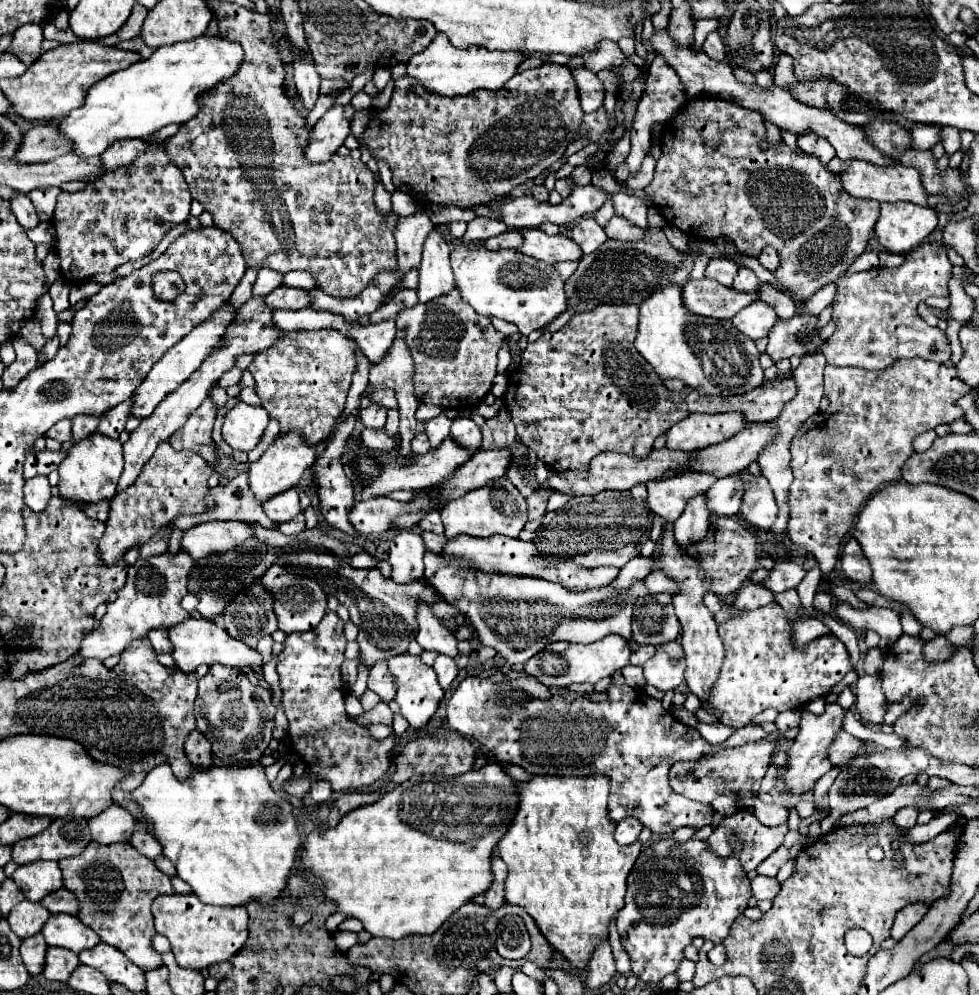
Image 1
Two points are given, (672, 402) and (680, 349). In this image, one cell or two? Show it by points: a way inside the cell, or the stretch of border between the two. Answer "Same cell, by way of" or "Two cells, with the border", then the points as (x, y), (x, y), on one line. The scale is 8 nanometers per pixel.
Two cells, with the border (685, 388), (692, 389), (693, 391), (698, 391), (700, 392), (700, 394), (712, 396), (743, 395), (743, 393), (753, 391), (753, 389), (755, 389)

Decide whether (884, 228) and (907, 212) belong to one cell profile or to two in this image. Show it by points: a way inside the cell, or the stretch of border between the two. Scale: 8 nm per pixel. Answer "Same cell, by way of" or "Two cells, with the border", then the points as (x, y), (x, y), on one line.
Same cell, by way of (885, 221)

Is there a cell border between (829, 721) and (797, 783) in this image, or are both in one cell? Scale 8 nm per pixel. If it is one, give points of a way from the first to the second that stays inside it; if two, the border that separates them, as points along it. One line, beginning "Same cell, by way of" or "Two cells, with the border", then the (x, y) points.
Same cell, by way of (801, 767)

